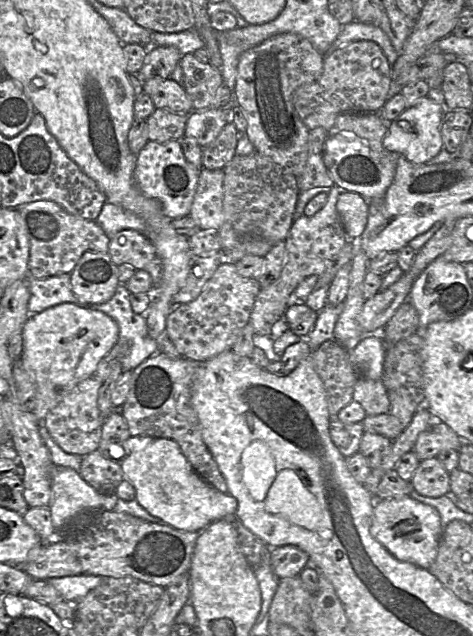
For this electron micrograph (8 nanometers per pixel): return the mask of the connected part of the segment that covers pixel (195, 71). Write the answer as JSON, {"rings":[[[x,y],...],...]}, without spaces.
{"rings":[[[193,53],[183,55],[179,65],[183,71],[183,86],[193,103],[193,109],[216,109],[215,94],[223,84],[221,72],[210,63],[200,62]]]}

